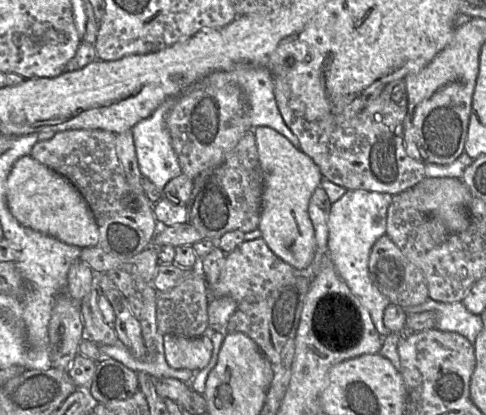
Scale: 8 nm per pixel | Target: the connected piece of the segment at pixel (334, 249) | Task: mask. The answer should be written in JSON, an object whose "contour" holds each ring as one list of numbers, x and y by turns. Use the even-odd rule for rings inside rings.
{"contour":[[347,190,327,212,329,259,341,279,368,310,376,330,382,337,391,333,383,321,384,311,390,301,371,281,368,264,373,245,386,234,387,211,392,198,388,193]]}

